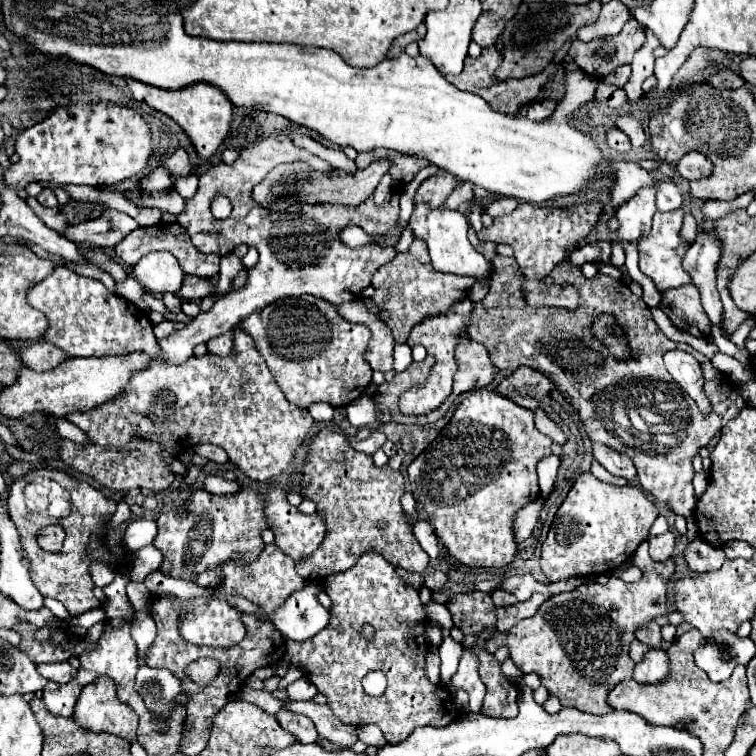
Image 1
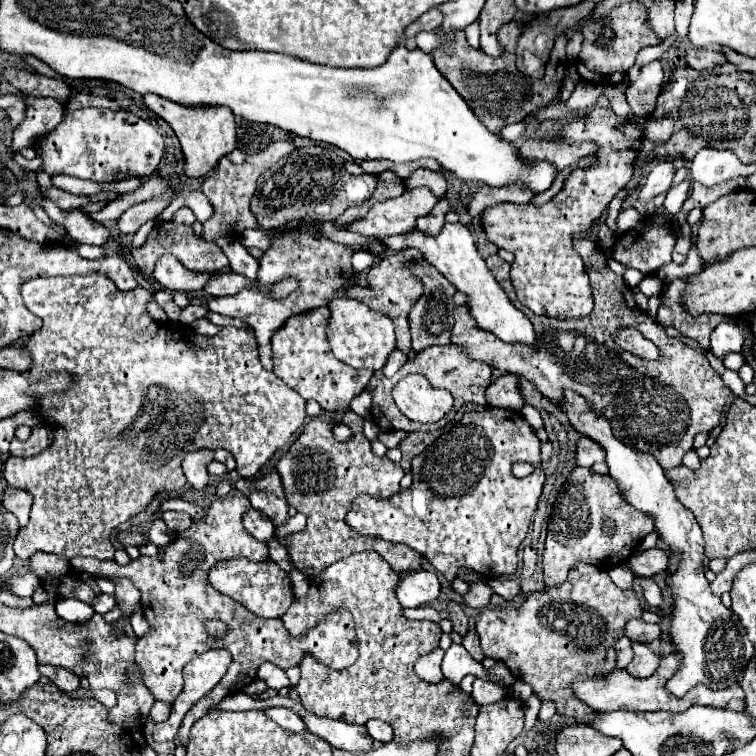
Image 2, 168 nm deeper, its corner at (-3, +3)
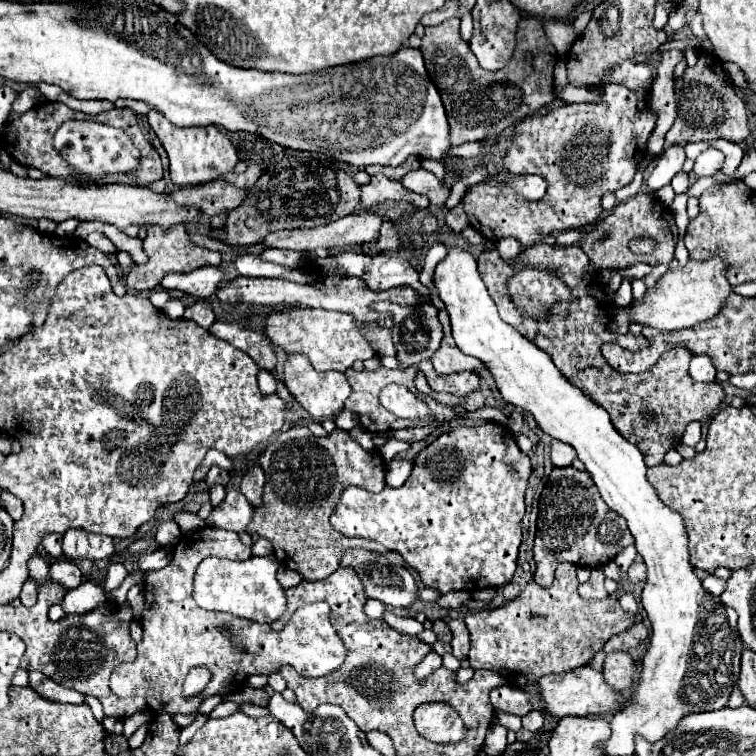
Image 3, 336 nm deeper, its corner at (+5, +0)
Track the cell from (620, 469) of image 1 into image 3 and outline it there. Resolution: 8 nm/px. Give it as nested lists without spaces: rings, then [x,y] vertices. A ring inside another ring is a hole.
[[[552,441],[552,463],[554,467],[570,467],[572,461],[578,457],[576,451],[568,445],[568,443],[562,443],[562,441]]]

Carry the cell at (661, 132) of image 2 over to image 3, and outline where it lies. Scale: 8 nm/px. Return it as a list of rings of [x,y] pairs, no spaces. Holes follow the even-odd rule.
[[[670,49],[664,53],[664,65],[658,67],[658,77],[652,83],[650,95],[648,95],[648,107],[656,113],[656,127],[648,139],[648,151],[652,155],[660,155],[664,151],[664,135],[672,127],[678,114],[677,104],[674,98],[674,67],[682,61],[680,49]]]

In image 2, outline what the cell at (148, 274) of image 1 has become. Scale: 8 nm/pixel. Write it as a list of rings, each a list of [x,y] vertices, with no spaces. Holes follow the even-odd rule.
[[[164,254],[154,268],[154,278],[160,286],[168,290],[178,290],[178,292],[196,292],[202,290],[204,284],[208,282],[210,272],[192,272],[184,268],[174,256]]]

